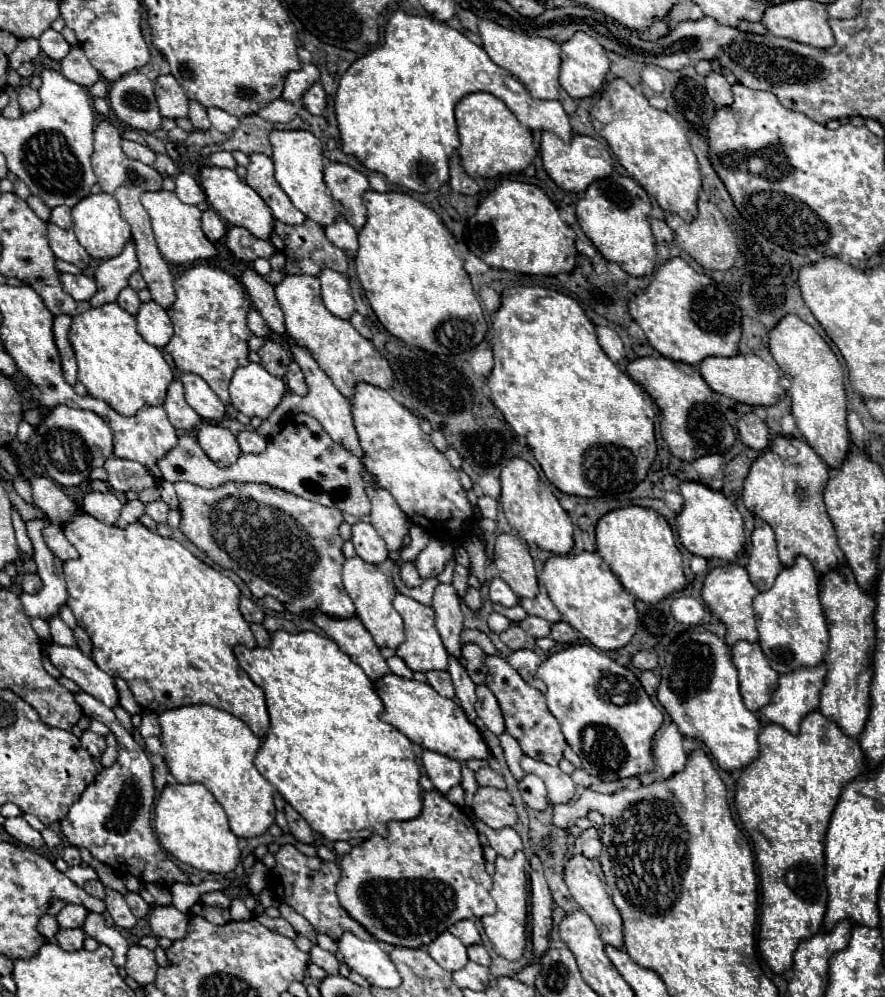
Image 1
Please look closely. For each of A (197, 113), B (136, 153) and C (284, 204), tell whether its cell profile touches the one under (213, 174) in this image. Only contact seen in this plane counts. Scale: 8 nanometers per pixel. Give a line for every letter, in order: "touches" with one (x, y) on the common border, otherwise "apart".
A: apart
B: apart
C: touches (261, 198)

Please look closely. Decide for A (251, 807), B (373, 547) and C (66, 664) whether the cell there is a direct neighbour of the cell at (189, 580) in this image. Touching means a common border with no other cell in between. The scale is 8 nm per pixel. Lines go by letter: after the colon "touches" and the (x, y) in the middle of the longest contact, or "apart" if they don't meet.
A: touches (217, 708)
B: apart
C: touches (101, 668)

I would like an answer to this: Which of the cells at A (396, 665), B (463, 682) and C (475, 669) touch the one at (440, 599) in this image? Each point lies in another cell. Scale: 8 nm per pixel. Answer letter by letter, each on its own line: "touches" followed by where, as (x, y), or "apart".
A: apart
B: touches (455, 657)
C: touches (460, 652)

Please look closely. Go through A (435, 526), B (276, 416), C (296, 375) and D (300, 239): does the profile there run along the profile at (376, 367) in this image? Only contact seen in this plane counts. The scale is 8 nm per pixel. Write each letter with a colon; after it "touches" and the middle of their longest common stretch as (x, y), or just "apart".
A: touches (369, 384)
B: touches (319, 365)
C: apart
D: touches (301, 274)

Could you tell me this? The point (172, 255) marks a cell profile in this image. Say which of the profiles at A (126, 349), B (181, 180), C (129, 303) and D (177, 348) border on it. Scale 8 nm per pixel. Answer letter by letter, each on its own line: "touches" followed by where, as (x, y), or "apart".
A: apart
B: touches (183, 202)
C: apart
D: touches (197, 262)

